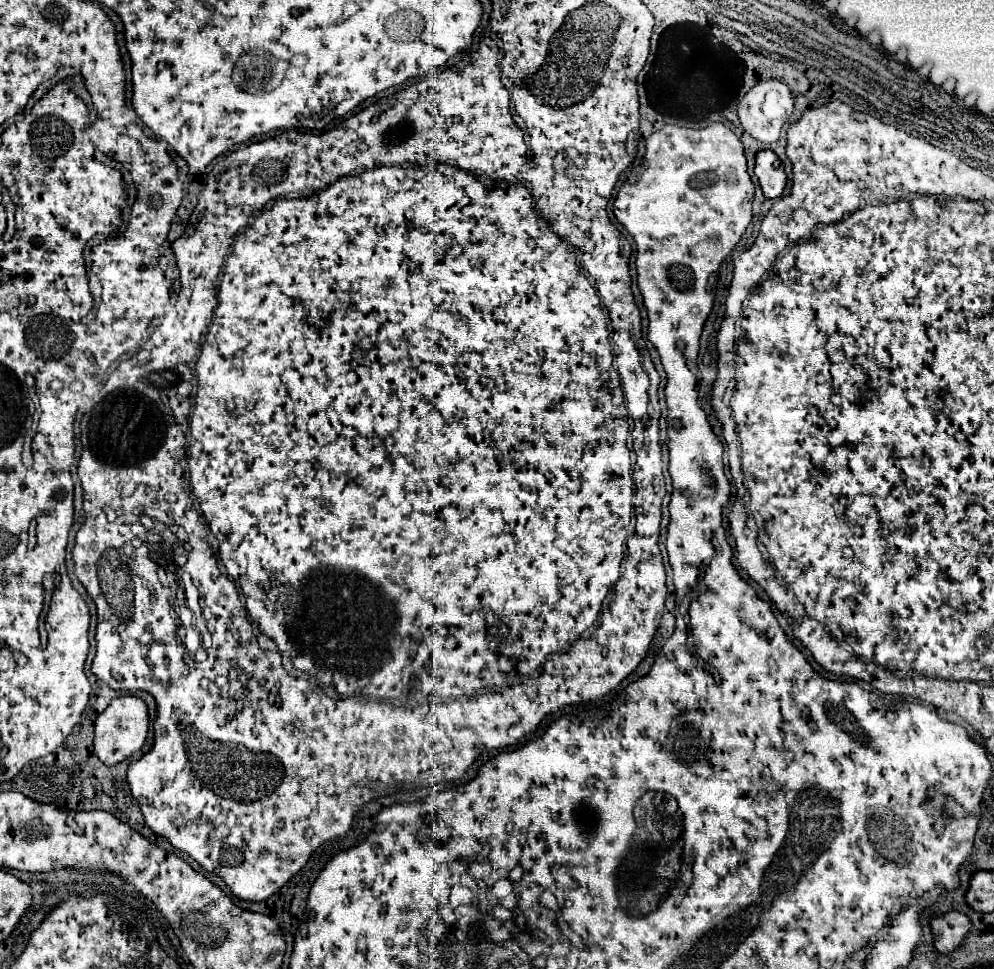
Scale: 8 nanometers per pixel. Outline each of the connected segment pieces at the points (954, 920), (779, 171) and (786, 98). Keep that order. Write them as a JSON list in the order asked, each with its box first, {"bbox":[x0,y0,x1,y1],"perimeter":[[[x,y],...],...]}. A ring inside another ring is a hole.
[{"bbox":[930,911,972,953],"perimeter":[[[958,911],[934,917],[930,919],[930,925],[934,933],[934,947],[938,949],[938,953],[956,951],[972,931],[972,921],[968,919],[968,915]]]},{"bbox":[754,149,786,199],"perimeter":[[[764,149],[756,153],[756,169],[754,169],[760,187],[768,199],[780,197],[786,187],[786,173],[780,157],[772,149]]]},{"bbox":[738,81,794,143],"perimeter":[[[766,81],[754,85],[738,103],[738,117],[746,133],[764,143],[774,143],[780,137],[782,125],[794,111],[790,87],[782,81]]]}]

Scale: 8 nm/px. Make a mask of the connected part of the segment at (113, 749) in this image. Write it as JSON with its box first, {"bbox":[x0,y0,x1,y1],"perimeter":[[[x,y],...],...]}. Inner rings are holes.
{"bbox":[94,695,148,765],"perimeter":[[[122,695],[112,699],[112,703],[106,707],[104,713],[98,715],[96,719],[96,729],[94,729],[94,751],[100,757],[104,765],[116,765],[136,751],[142,749],[146,743],[148,735],[148,707],[140,697],[134,695]]]}

